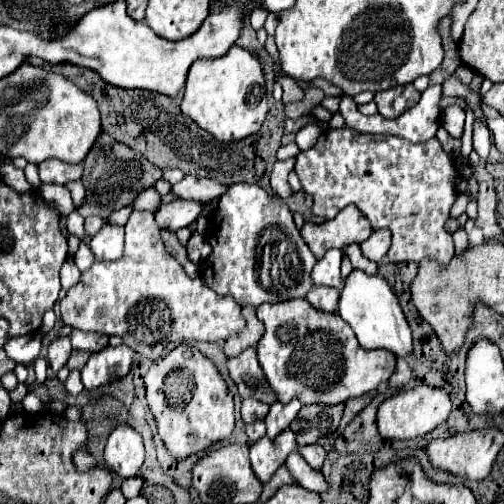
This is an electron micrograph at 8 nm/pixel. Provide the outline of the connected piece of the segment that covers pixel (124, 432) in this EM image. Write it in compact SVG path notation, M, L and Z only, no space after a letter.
M128 424L116 426L108 436L104 460L108 468L122 478L138 476L138 470L144 462L144 446L140 434Z

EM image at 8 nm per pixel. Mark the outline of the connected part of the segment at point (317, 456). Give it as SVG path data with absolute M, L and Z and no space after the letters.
M320 444L302 446L302 448L300 448L300 454L302 454L302 458L304 458L312 468L316 468L316 470L322 468L322 462L324 462L324 458L326 458L326 450L324 450Z

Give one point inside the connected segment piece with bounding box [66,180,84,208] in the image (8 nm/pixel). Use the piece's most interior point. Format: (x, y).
(76, 189)

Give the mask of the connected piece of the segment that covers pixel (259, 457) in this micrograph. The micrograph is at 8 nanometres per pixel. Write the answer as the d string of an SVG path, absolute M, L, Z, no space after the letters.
M284 430L274 440L264 436L258 442L254 442L250 446L250 462L258 480L266 484L272 478L272 474L286 462L288 454L294 450L298 450L298 444L294 440L292 430Z

